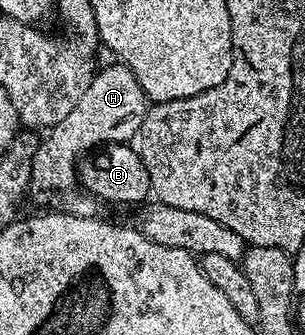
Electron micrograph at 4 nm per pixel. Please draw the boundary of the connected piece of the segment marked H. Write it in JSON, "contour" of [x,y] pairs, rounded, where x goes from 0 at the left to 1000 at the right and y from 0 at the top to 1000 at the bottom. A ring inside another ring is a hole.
{"contour":[[[397,185],[370,188],[351,203],[325,200],[311,212],[289,269],[275,269],[275,284],[262,290],[262,304],[249,304],[249,319],[226,334],[223,352],[207,352],[180,382],[161,385],[128,415],[125,445],[105,472],[105,552],[115,564],[128,561],[138,573],[226,576],[239,564],[230,558],[259,546],[256,504],[272,469],[344,433],[407,430],[449,409],[485,325],[485,290],[459,245],[446,245],[446,221],[433,221],[426,203]]]}

